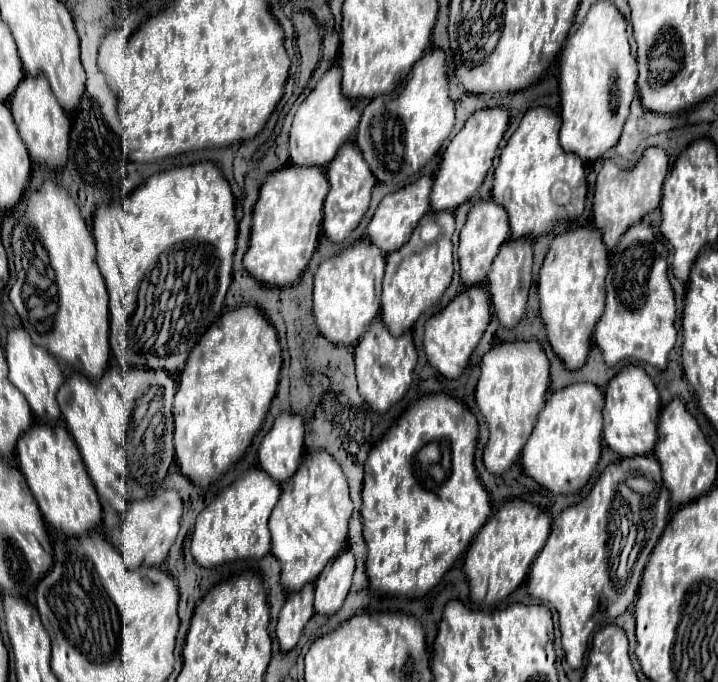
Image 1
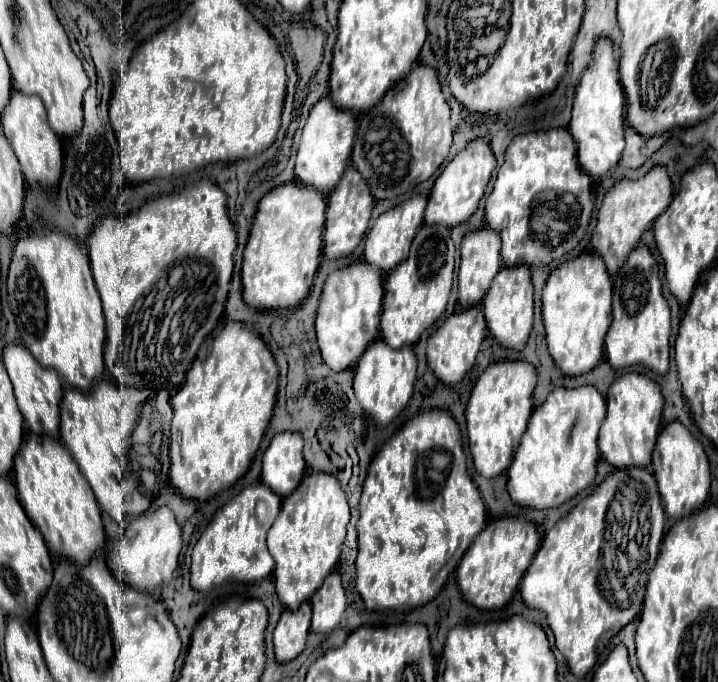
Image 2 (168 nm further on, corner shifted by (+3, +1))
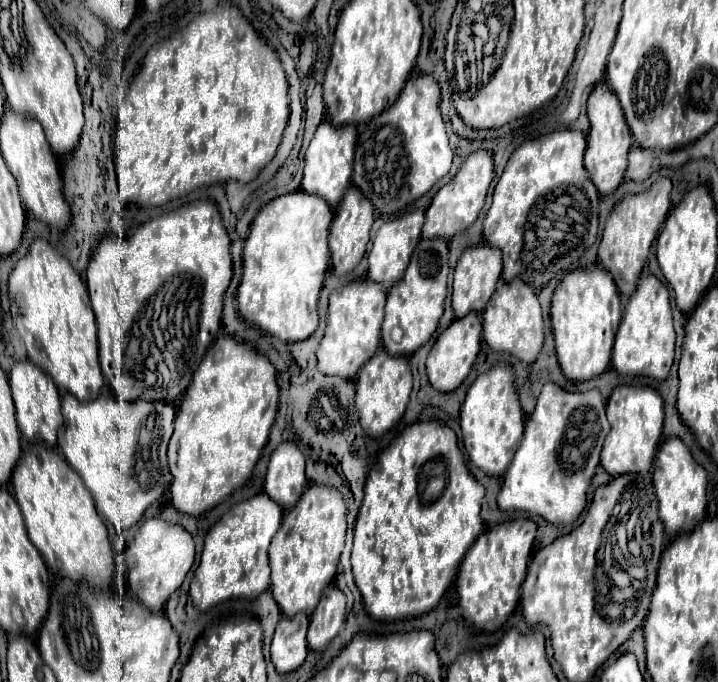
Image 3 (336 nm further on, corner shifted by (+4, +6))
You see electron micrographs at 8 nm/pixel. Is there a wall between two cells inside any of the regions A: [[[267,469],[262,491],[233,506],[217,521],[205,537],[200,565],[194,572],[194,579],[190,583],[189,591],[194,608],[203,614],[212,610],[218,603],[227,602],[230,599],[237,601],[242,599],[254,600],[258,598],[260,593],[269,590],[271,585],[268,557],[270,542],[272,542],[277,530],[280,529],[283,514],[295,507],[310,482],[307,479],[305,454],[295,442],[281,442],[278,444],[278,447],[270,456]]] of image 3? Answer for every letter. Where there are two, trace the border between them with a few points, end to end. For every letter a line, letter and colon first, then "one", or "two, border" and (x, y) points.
A: two, border (261, 491), (265, 492), (285, 511)

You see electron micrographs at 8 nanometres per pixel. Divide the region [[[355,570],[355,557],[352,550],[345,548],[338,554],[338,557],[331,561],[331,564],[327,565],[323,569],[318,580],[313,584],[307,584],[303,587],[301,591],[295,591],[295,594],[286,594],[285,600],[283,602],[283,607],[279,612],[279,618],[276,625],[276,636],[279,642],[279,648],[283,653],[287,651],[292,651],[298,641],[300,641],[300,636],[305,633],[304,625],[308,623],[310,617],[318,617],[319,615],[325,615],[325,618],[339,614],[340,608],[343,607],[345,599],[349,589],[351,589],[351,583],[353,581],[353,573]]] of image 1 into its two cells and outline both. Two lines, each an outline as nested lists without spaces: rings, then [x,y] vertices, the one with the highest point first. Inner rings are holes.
[[[348,547],[323,569],[318,580],[313,583],[315,587],[313,607],[316,617],[325,615],[325,618],[328,618],[339,614],[351,589],[354,570],[355,557]]]
[[[307,584],[303,590],[295,591],[295,594],[286,594],[275,630],[279,648],[283,653],[292,651],[298,645],[300,636],[306,631],[303,630],[304,625],[310,617],[316,617],[313,607],[314,596],[313,584]]]

